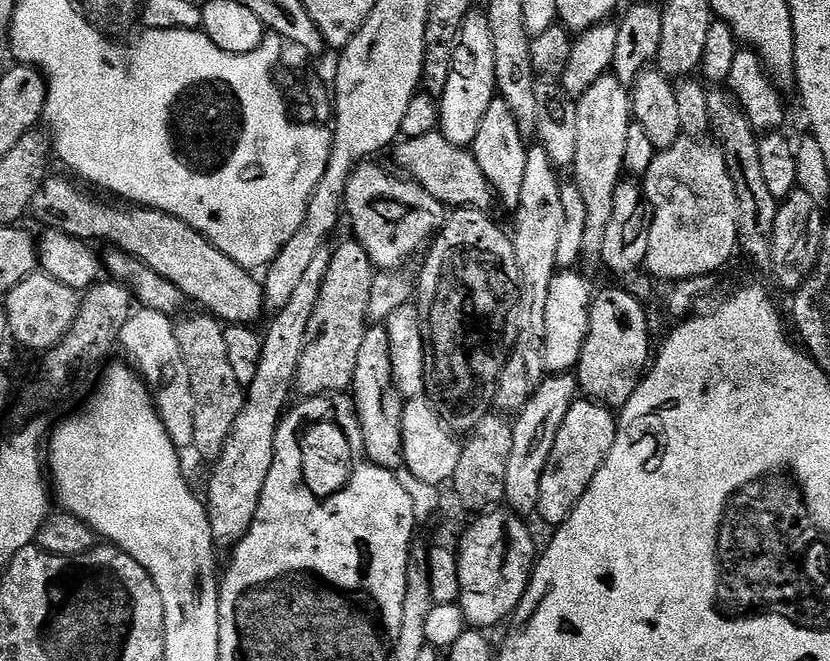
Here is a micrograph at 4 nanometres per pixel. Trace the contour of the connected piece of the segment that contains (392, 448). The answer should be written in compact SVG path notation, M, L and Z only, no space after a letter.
M369 326L366 330L366 338L362 338L362 347L354 369L354 382L350 395L360 415L364 449L368 459L386 470L399 472L404 467L402 418L406 401L394 382L394 370L390 366L390 338L387 327Z

